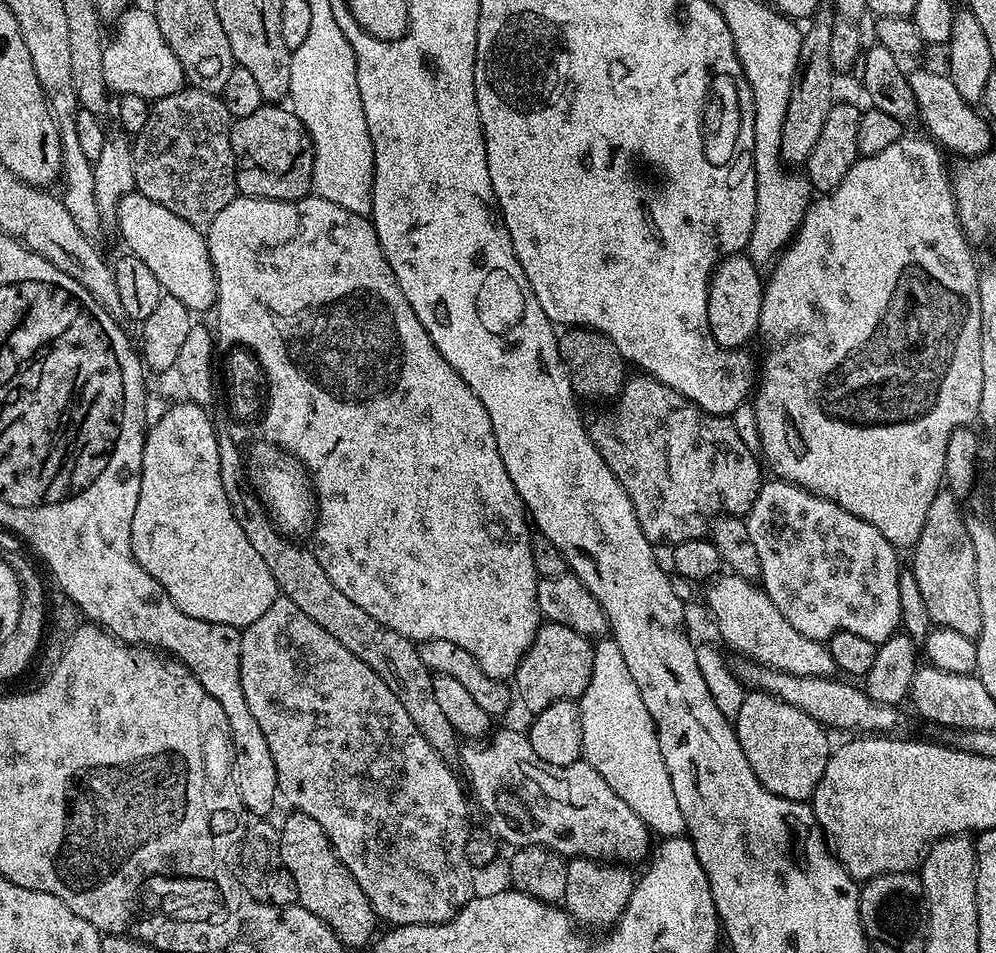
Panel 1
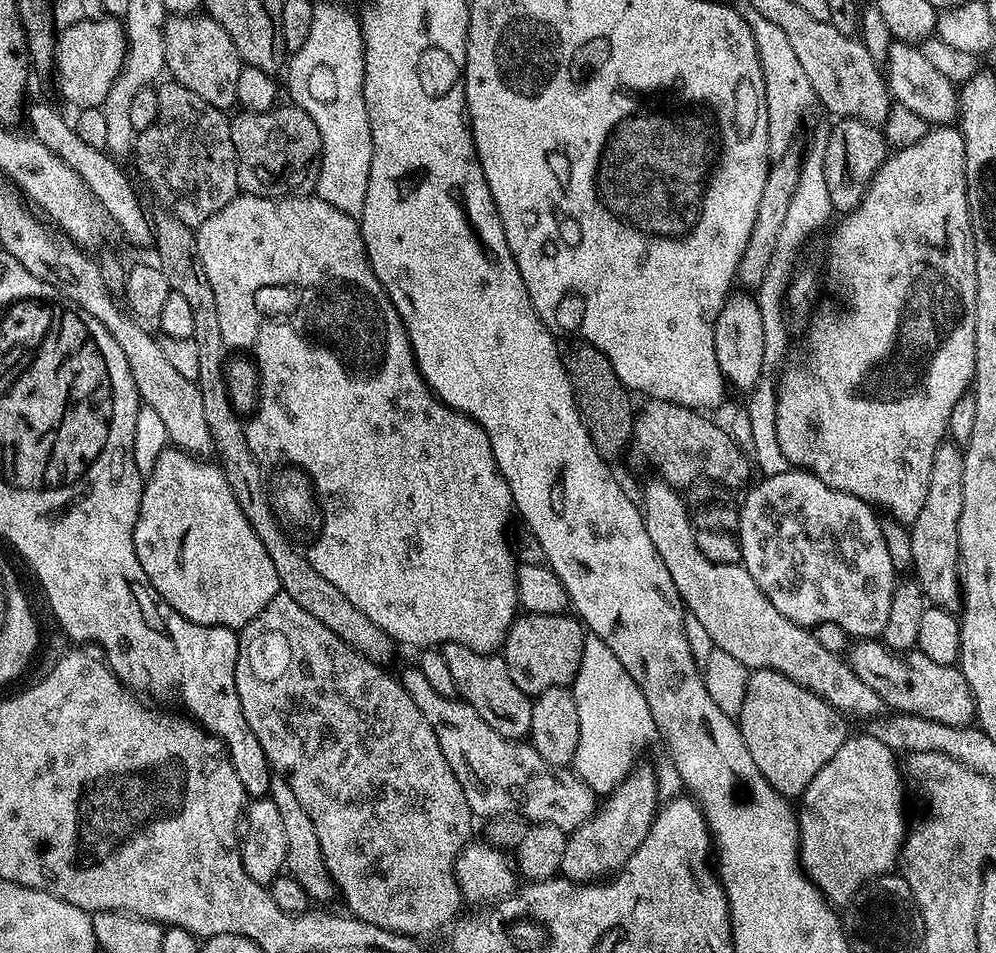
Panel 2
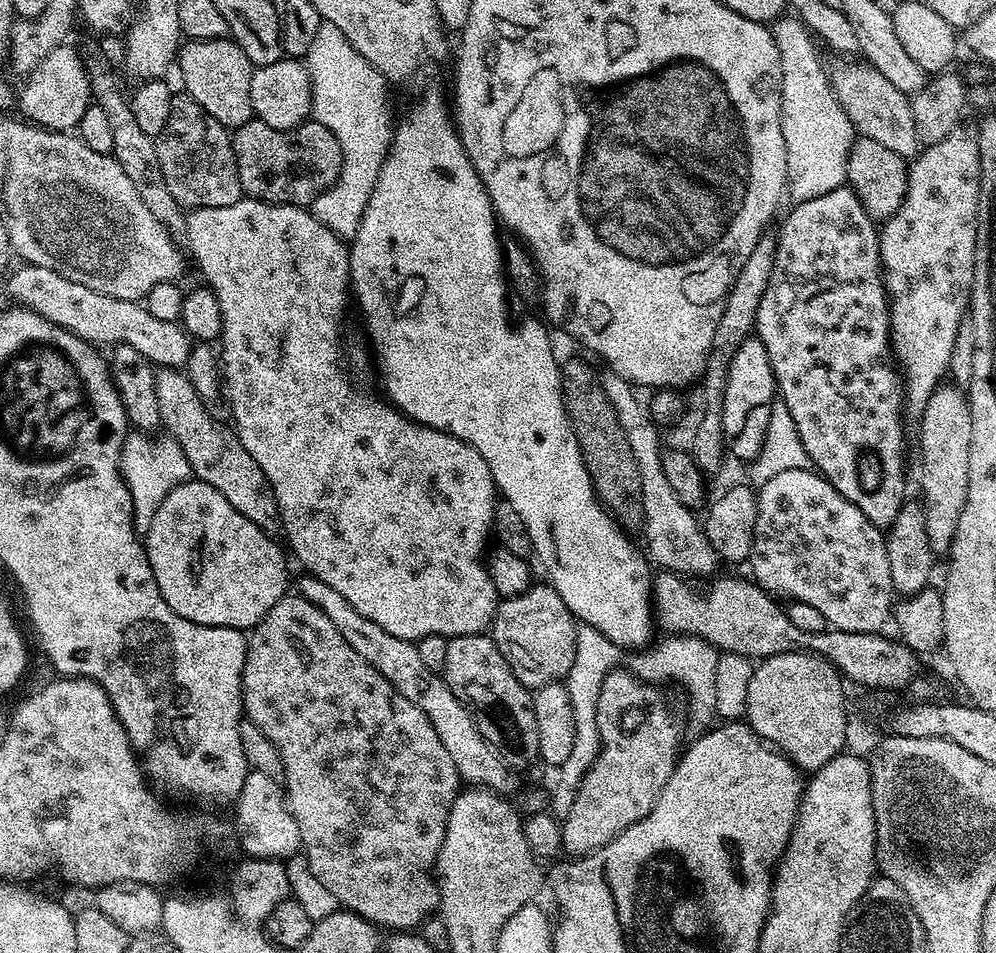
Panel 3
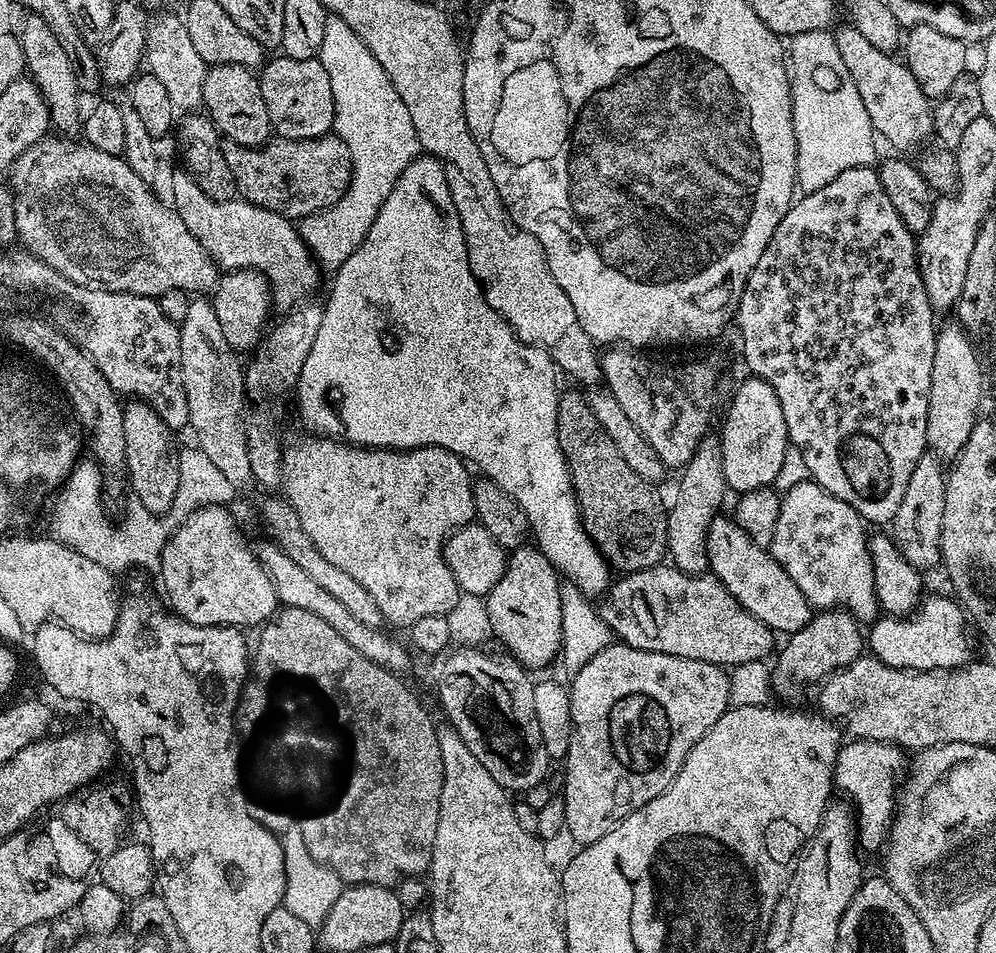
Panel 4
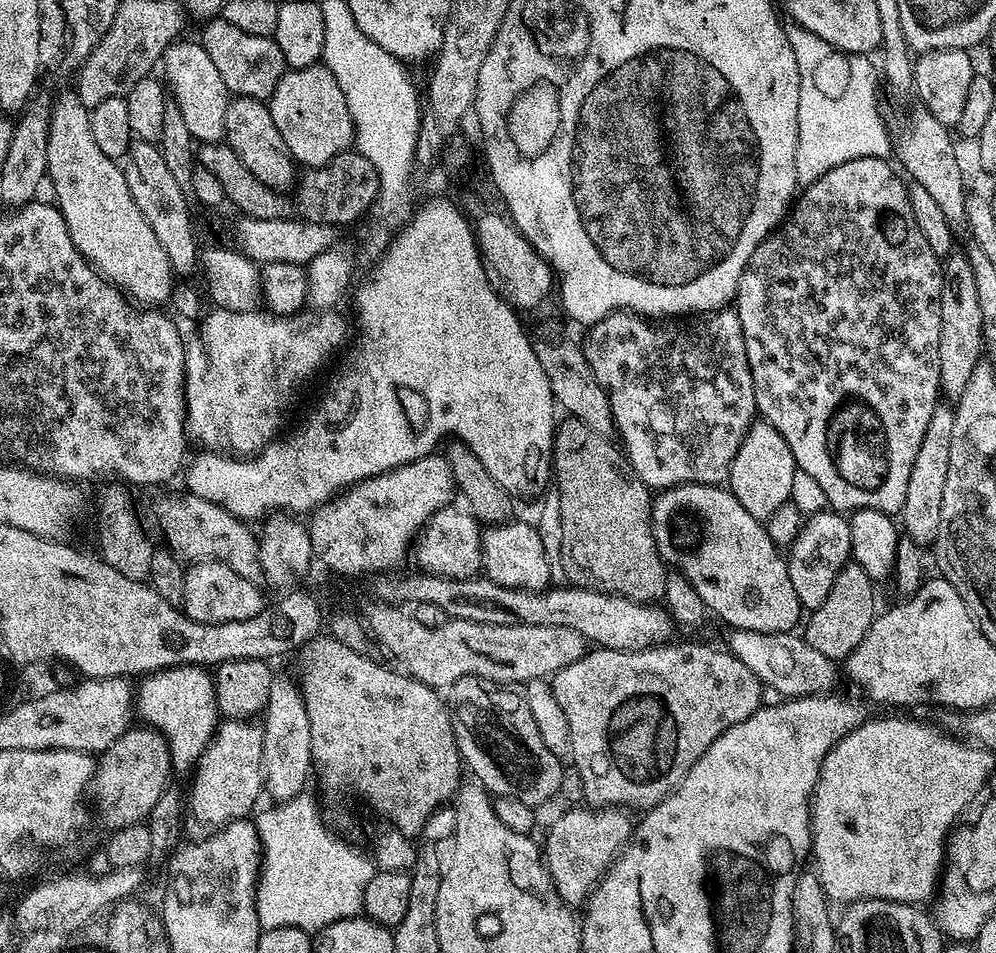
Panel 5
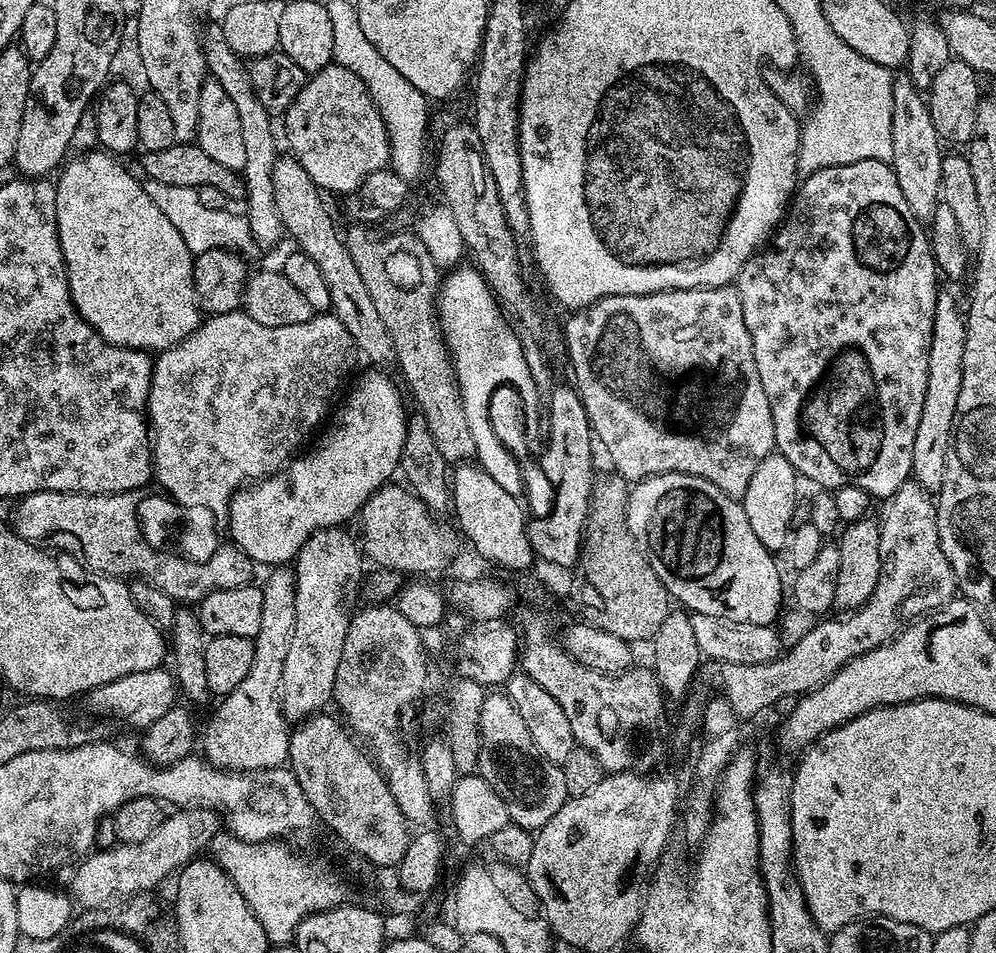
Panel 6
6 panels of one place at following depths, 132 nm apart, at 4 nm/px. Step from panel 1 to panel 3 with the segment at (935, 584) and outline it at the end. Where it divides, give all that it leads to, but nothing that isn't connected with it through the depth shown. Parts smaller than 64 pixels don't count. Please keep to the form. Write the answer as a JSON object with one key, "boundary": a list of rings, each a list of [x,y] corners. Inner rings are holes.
{"boundary":[[[941,383],[930,394],[924,411],[918,417],[920,423],[920,492],[926,518],[926,538],[930,538],[933,553],[951,553],[954,542],[954,530],[958,530],[958,518],[962,518],[962,506],[968,501],[968,483],[970,482],[970,434],[972,419],[968,409],[968,397],[956,384]]]}

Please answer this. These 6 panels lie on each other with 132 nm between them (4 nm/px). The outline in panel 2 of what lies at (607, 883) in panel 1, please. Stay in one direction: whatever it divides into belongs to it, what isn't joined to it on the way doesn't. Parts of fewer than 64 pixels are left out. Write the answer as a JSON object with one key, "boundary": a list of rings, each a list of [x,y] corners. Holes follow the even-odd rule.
{"boundary":[[[633,767],[628,777],[621,784],[608,793],[599,801],[596,813],[582,822],[578,827],[567,833],[566,854],[562,854],[562,866],[560,872],[567,879],[577,882],[600,882],[609,874],[615,874],[620,871],[629,858],[642,846],[650,826],[654,822],[658,811],[658,793],[656,790],[656,774],[651,767],[640,768]]]}

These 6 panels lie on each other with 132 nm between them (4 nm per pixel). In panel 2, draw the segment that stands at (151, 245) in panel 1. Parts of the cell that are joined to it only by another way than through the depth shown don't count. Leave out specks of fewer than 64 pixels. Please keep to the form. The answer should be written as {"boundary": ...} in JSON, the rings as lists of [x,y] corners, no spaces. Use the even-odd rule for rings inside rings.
{"boundary":[[[36,100],[27,105],[26,108],[26,124],[30,127],[30,135],[38,142],[42,142],[42,146],[46,146],[55,156],[62,162],[66,162],[66,166],[70,166],[70,170],[74,170],[74,174],[78,174],[86,182],[86,186],[94,194],[94,198],[98,198],[98,202],[108,211],[111,223],[120,227],[120,232],[132,244],[148,244],[153,243],[152,238],[152,221],[149,213],[144,213],[142,205],[136,201],[136,192],[132,189],[130,181],[124,177],[123,172],[116,164],[117,161],[105,149],[89,146],[87,142],[82,142],[82,138],[78,138],[75,127],[71,123],[64,121],[64,116],[52,104],[47,104],[44,100]]]}

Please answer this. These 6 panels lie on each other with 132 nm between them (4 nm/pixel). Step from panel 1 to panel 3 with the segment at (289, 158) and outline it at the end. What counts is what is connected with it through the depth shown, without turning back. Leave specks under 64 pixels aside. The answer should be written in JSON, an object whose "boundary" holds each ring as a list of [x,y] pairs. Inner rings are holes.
{"boundary":[[[253,118],[235,129],[231,138],[240,187],[243,195],[252,200],[310,206],[318,194],[340,177],[342,146],[338,146],[338,138],[314,118],[290,130],[274,130],[274,126],[266,126],[266,122]]]}

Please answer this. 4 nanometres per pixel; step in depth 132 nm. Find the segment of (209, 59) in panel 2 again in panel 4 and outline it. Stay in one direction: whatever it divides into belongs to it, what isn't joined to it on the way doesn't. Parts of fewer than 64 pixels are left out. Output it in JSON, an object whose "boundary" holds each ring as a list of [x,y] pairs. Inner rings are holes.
{"boundary":[[[214,64],[208,68],[202,82],[202,108],[216,131],[224,140],[232,140],[247,148],[258,148],[268,143],[274,129],[266,101],[262,99],[260,77],[253,69],[233,64]]]}

